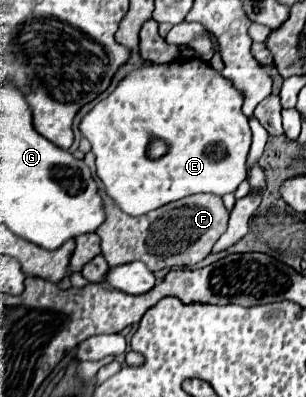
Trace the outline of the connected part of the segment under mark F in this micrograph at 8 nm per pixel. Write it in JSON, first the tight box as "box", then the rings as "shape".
{"box":[98,194,230,272],"shape":[[[194,194],[178,202],[170,202],[150,214],[132,218],[124,214],[112,198],[104,196],[106,224],[98,228],[102,240],[102,254],[110,266],[122,266],[128,262],[144,262],[152,272],[162,268],[192,268],[196,262],[204,260],[216,240],[228,228],[230,212],[224,208],[220,196]]]}

